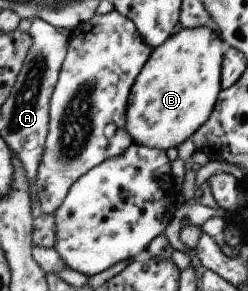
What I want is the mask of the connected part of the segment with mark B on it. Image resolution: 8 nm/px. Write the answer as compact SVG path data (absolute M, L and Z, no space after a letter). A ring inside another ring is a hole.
M193 26L181 28L177 34L169 36L163 44L152 50L134 79L125 106L125 132L134 144L166 151L168 148L176 148L183 140L188 140L205 123L213 111L217 94L222 90L220 73L225 49L224 41L211 26Z

